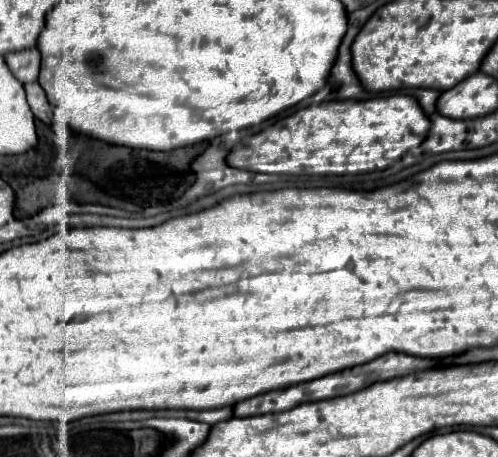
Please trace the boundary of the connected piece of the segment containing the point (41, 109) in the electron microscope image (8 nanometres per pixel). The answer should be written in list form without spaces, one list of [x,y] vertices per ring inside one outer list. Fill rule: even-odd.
[[[27,83],[25,91],[27,91],[27,101],[29,101],[29,107],[31,107],[33,115],[37,119],[43,117],[41,121],[45,121],[45,125],[51,125],[53,123],[53,107],[49,105],[41,85],[39,83]]]

